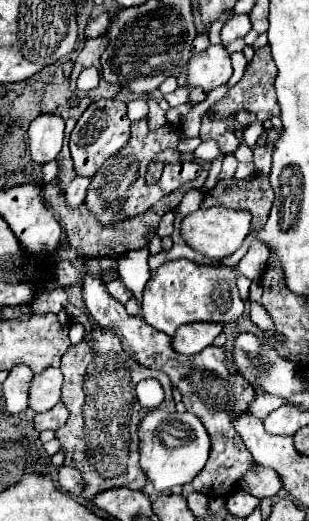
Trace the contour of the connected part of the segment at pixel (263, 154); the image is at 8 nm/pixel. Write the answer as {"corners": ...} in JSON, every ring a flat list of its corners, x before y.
{"corners":[[265,145,265,147,255,147,253,149,253,155,255,155,255,169,257,173,261,171,263,175,269,175,271,173,271,155,273,155,273,145]]}

